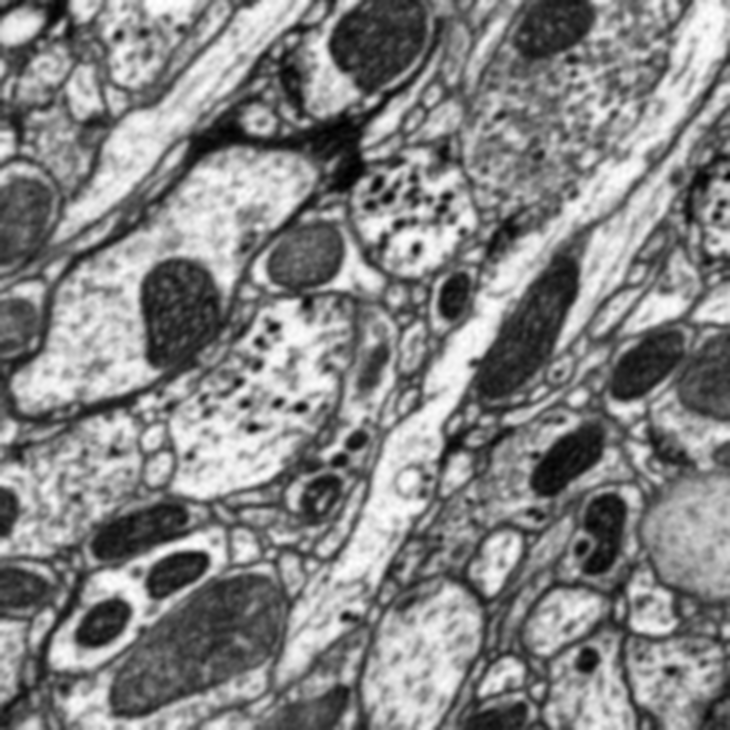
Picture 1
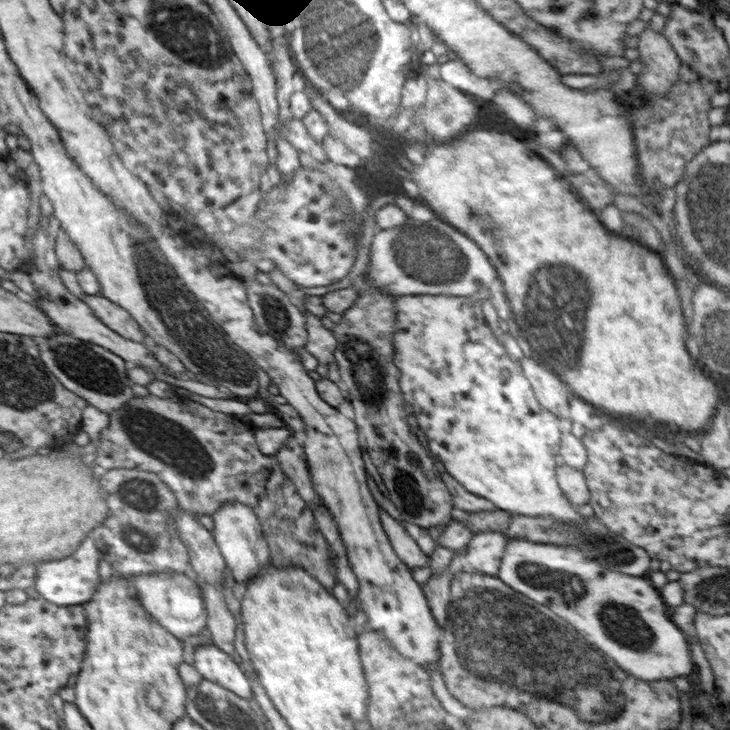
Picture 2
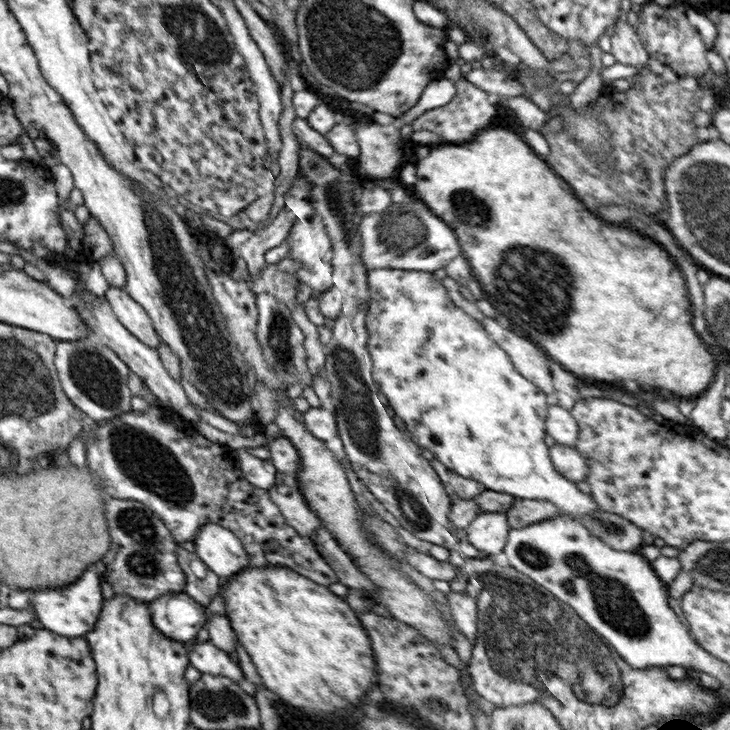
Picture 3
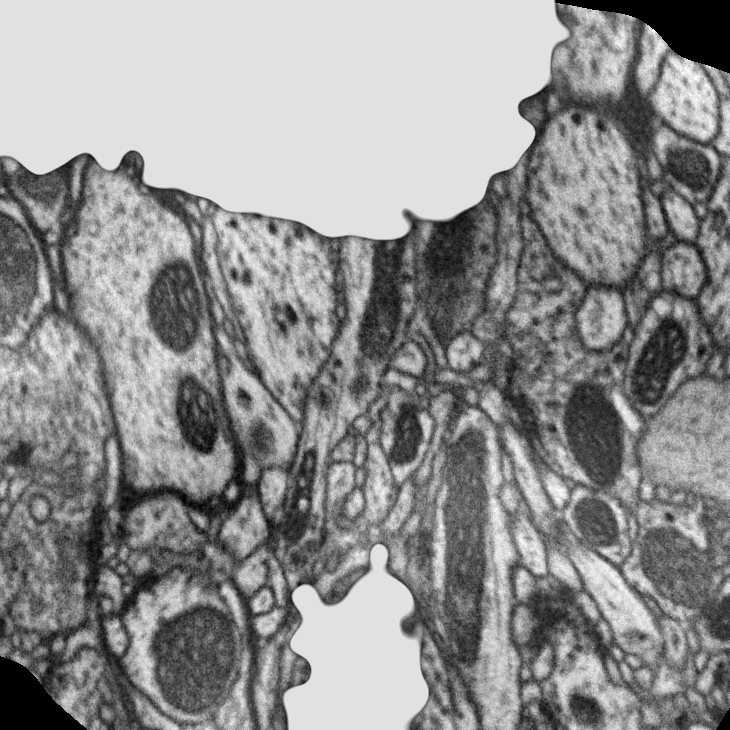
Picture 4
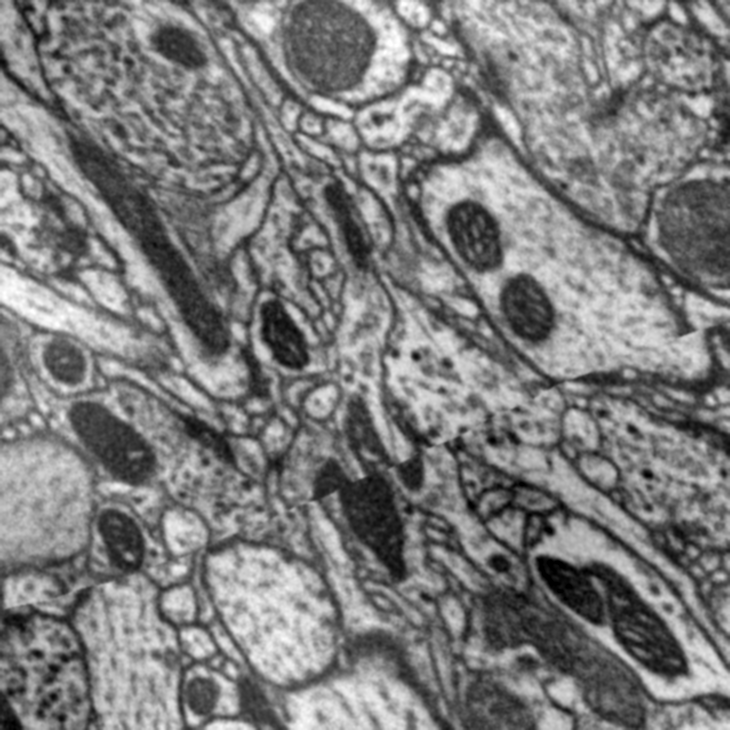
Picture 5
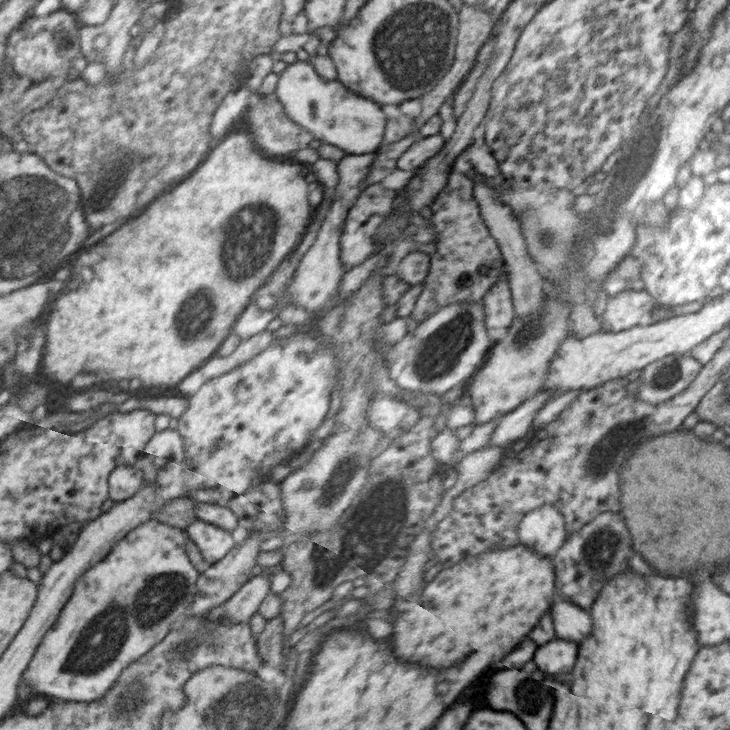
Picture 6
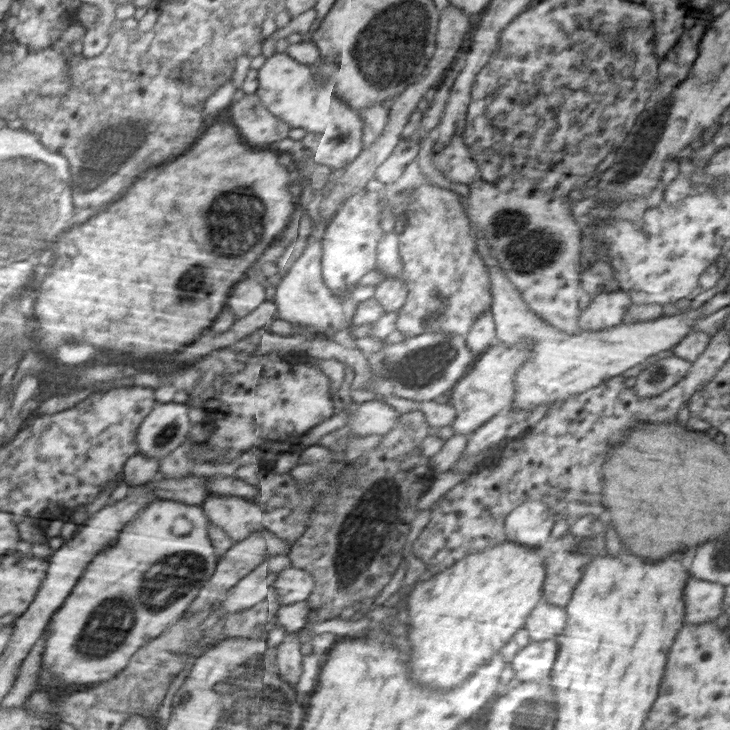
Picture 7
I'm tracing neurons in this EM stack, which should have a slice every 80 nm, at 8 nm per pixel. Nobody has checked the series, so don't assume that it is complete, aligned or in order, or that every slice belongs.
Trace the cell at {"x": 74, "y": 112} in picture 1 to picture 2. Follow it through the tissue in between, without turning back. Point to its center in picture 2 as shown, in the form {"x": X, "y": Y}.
{"x": 663, "y": 65}

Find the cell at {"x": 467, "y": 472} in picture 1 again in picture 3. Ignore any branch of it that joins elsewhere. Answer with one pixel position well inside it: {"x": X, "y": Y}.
{"x": 286, "y": 494}

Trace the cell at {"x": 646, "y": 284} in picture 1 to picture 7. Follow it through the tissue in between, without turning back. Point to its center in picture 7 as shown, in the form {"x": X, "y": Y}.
{"x": 606, "y": 310}

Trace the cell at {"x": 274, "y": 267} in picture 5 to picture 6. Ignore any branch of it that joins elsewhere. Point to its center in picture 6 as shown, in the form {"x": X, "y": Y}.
{"x": 468, "y": 259}

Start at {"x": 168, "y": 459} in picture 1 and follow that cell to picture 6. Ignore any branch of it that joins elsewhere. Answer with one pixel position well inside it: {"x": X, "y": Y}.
{"x": 124, "y": 481}

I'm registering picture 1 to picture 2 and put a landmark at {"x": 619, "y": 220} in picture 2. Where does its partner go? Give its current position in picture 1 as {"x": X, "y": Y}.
{"x": 117, "y": 225}

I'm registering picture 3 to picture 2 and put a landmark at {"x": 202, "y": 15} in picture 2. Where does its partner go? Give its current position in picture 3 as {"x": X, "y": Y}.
{"x": 203, "y": 11}

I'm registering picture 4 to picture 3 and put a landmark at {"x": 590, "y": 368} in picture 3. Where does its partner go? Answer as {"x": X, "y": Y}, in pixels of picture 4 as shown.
{"x": 170, "y": 215}

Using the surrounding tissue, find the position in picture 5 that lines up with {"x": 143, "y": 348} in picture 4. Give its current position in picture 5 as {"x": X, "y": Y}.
{"x": 540, "y": 257}

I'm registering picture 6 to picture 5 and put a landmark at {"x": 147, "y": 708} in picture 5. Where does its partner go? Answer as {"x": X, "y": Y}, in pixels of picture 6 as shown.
{"x": 584, "y": 721}

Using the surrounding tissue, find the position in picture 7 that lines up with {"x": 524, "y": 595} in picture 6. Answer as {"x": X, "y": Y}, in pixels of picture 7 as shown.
{"x": 500, "y": 605}

